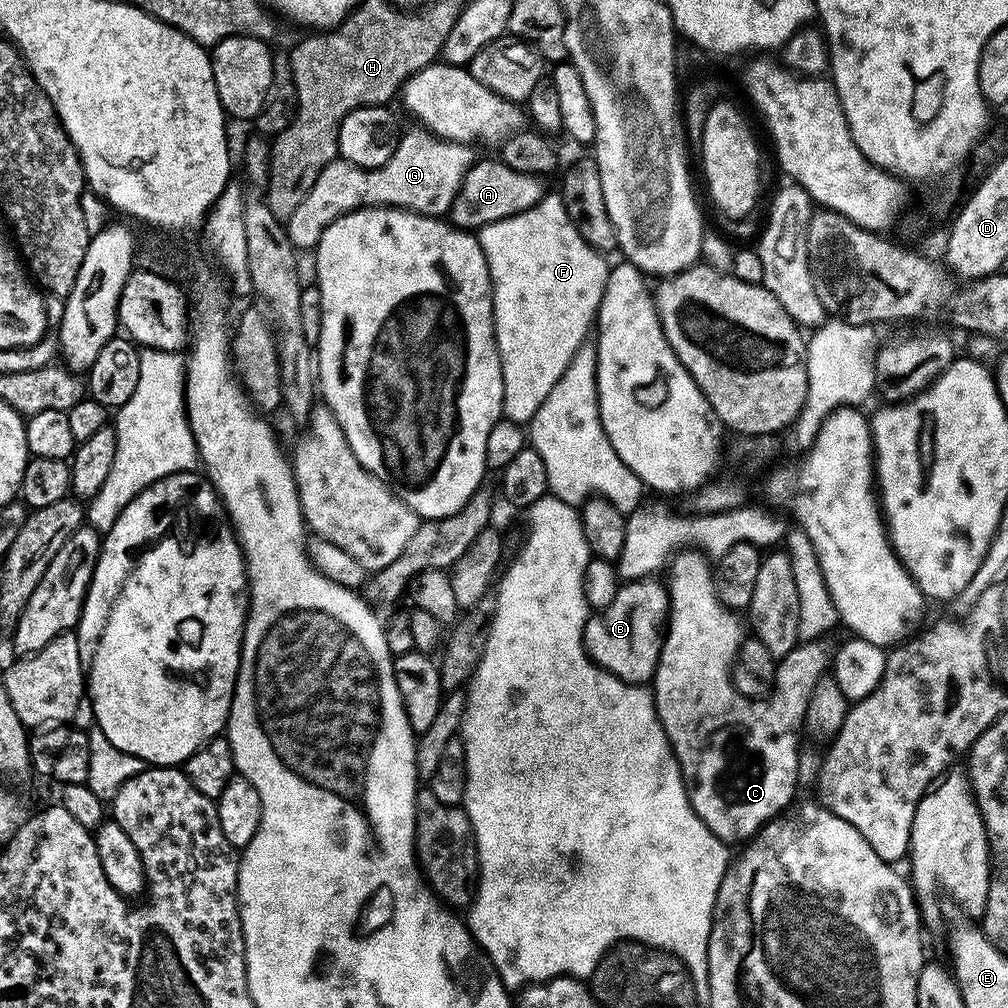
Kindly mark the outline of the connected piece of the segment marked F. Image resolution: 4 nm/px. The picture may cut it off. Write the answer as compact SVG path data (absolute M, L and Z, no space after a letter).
M545 194L530 210L490 222L479 229L478 239L492 279L492 319L496 322L496 345L504 379L503 419L527 425L546 401L554 384L562 378L582 342L590 336L610 267L605 253L591 248L578 234L559 195Z

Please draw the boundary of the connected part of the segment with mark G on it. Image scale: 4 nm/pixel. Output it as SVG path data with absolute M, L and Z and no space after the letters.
M423 126L412 127L416 128L410 129L409 132L407 129L401 135L390 162L386 162L382 166L363 168L337 158L324 167L322 174L318 174L318 178L314 178L314 186L310 186L306 198L302 198L302 203L294 209L294 214L290 214L290 218L286 221L288 241L293 248L297 250L315 249L322 234L334 221L346 214L358 211L359 208L404 208L408 212L417 212L419 216L437 218L447 217L451 213L454 198L460 193L462 178L474 162L473 149L467 144L459 144L453 140L441 140Z

